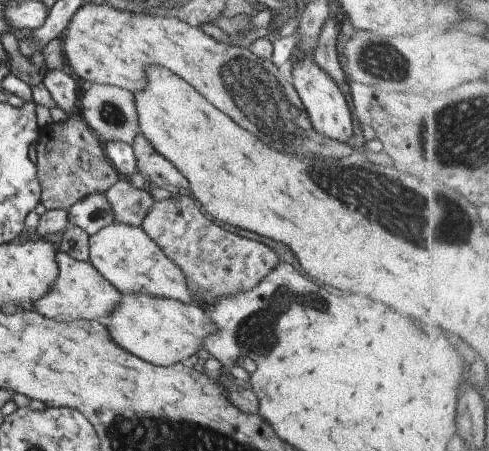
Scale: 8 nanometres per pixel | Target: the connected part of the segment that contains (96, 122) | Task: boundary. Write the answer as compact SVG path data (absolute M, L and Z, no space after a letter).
M93 83L80 98L77 115L97 134L100 144L108 141L120 141L131 144L134 135L139 131L139 120L135 109L134 93L116 85Z

